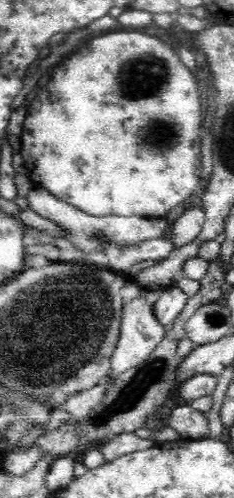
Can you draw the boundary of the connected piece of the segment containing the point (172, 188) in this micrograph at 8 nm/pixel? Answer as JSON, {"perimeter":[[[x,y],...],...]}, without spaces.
{"perimeter":[[[107,32],[98,37],[91,36],[71,58],[55,66],[47,86],[39,90],[28,107],[26,120],[19,135],[20,154],[29,173],[30,181],[49,190],[57,198],[91,216],[139,216],[143,218],[163,218],[173,209],[182,208],[182,204],[195,192],[201,182],[201,138],[203,120],[201,119],[201,98],[199,81],[196,74],[181,62],[178,50],[165,44],[158,37],[143,32]]]}

